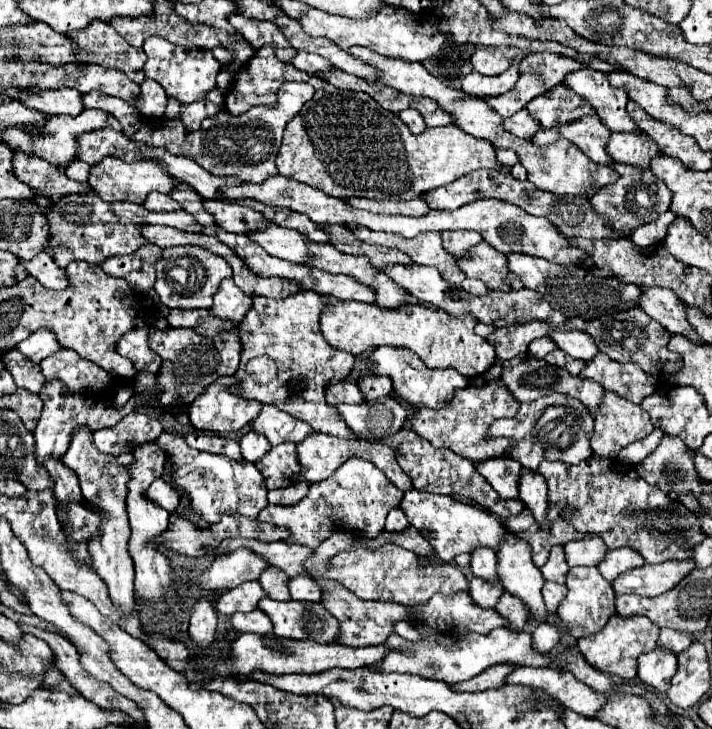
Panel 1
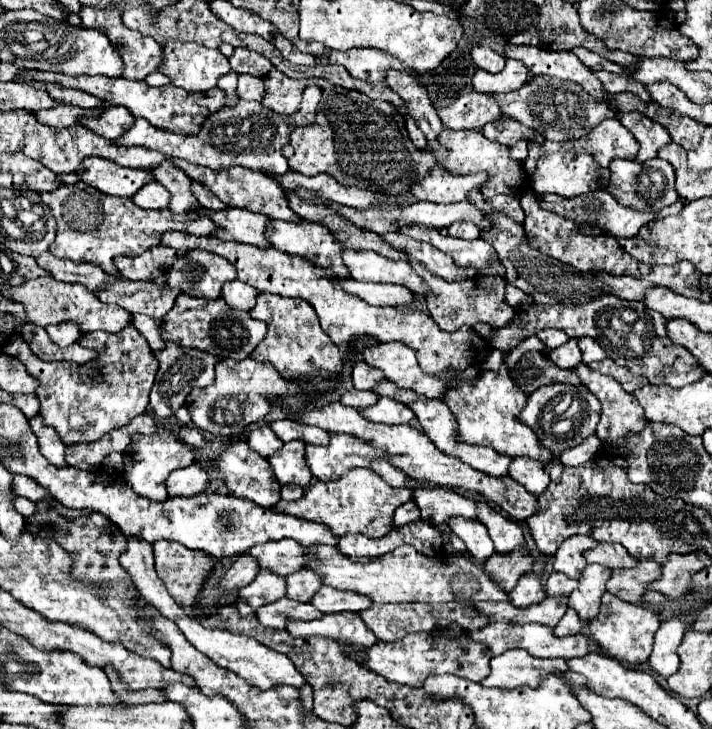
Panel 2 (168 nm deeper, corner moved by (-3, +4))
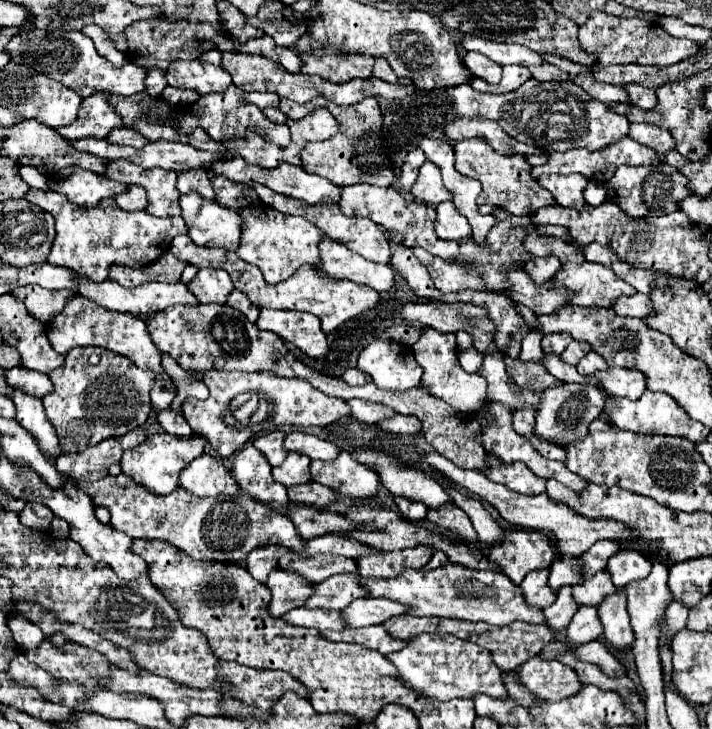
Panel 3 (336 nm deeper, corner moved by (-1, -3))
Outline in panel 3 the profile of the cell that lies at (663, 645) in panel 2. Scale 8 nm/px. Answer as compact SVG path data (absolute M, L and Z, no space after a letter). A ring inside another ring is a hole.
M672 600L668 604L668 610L666 610L666 616L668 616L668 628L670 628L670 636L672 638L678 630L686 628L686 620L688 620L688 608L686 606L680 606L680 602Z

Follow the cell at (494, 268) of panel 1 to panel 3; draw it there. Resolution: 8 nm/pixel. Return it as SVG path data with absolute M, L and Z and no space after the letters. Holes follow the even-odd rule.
M354 184L348 188L342 188L342 196L340 196L340 212L344 212L346 216L362 216L362 218L370 218L372 222L380 224L390 240L394 244L402 244L408 248L414 246L422 246L424 250L428 250L434 256L440 256L444 260L456 260L460 254L460 244L458 242L448 242L448 240L440 240L434 234L434 222L432 216L436 216L436 210L420 200L406 200L396 188L388 186L388 188L376 188L370 184Z

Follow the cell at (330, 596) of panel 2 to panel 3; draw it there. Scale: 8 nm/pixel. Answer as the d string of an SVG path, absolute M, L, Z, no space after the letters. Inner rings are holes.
M358 598L342 610L342 618L350 628L384 624L392 616L406 614L408 606L392 602L388 598Z

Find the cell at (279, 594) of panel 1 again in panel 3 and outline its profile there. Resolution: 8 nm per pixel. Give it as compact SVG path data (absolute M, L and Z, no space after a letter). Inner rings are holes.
M338 574L314 586L312 598L308 598L306 608L326 608L344 610L352 600L368 596L360 584L360 574Z

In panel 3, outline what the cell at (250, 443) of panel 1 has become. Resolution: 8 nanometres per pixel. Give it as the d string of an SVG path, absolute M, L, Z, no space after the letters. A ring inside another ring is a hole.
M276 430L276 432L270 432L270 434L264 434L260 438L254 440L254 446L266 456L266 460L272 464L272 466L280 466L286 458L286 450L284 450L284 432Z

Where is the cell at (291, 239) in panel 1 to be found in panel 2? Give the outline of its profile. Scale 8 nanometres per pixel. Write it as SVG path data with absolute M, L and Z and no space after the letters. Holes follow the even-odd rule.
M226 209L226 211L198 211L206 217L210 217L216 225L216 237L222 241L238 241L238 243L248 243L260 249L272 247L270 241L266 239L266 227L270 219L262 213L250 213L246 209Z

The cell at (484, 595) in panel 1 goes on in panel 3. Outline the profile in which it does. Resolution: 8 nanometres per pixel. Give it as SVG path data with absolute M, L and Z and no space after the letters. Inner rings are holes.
M508 530L508 538L496 550L488 552L488 558L502 568L502 572L516 584L532 570L550 568L556 558L556 546L542 532Z

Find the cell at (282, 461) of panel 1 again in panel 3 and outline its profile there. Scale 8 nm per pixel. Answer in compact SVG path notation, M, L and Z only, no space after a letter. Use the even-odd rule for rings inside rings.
M288 452L286 460L282 462L282 466L272 468L272 476L276 482L284 484L286 488L296 486L296 484L306 484L310 482L310 458L308 456L300 456L296 452Z

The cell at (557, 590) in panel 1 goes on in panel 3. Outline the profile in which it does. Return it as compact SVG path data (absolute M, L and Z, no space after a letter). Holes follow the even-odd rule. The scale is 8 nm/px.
M562 556L550 566L548 584L554 590L560 590L560 586L564 586L564 584L574 586L582 580L584 578L580 578L580 562L576 562L574 556Z

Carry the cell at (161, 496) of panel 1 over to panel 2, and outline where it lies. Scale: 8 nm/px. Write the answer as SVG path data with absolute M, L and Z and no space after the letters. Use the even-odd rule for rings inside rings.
M190 465L184 469L176 469L166 479L166 491L170 497L188 497L204 491L208 483L208 475L200 465Z

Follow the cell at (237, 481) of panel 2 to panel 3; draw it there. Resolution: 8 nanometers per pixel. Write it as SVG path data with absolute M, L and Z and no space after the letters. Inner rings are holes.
M246 444L232 464L232 476L246 494L272 508L284 508L288 506L286 486L274 482L270 470L270 462L252 444Z

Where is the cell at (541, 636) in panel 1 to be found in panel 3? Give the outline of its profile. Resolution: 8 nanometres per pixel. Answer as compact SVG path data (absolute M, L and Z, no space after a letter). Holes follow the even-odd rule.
M580 606L578 612L574 614L570 626L566 628L566 638L570 644L580 646L584 642L598 640L602 636L602 626L600 626L600 616L596 606Z

